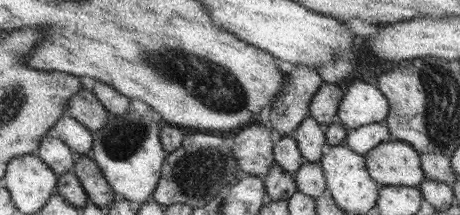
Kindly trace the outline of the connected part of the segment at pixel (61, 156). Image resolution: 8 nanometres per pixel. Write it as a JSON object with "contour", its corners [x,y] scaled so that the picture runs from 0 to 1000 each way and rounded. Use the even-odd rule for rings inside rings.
{"contour":[[[109,614],[93,637],[89,684],[72,721],[91,735],[126,819],[157,800],[165,744],[165,721],[157,693]]]}

